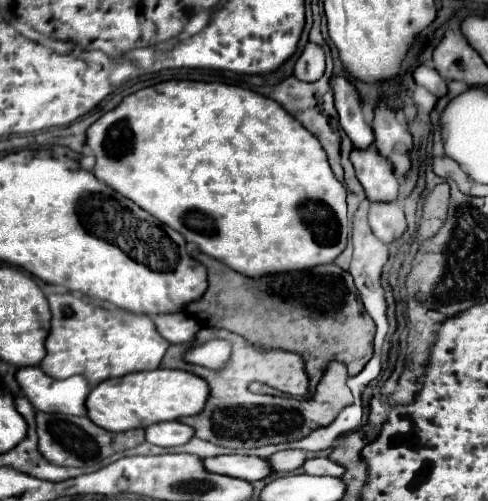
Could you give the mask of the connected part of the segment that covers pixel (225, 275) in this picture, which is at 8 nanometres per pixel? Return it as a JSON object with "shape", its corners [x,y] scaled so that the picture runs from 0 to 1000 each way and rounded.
{"shape":[[[395,499],[391,511],[420,527],[428,575],[408,599],[383,607],[379,623],[395,627],[412,651],[473,659],[535,699],[568,695],[613,707],[625,723],[637,786],[666,743],[670,723],[699,719],[711,731],[715,750],[727,750],[760,719],[768,647],[760,631],[744,623],[719,547],[682,523],[613,543],[506,555],[408,499]]]}

